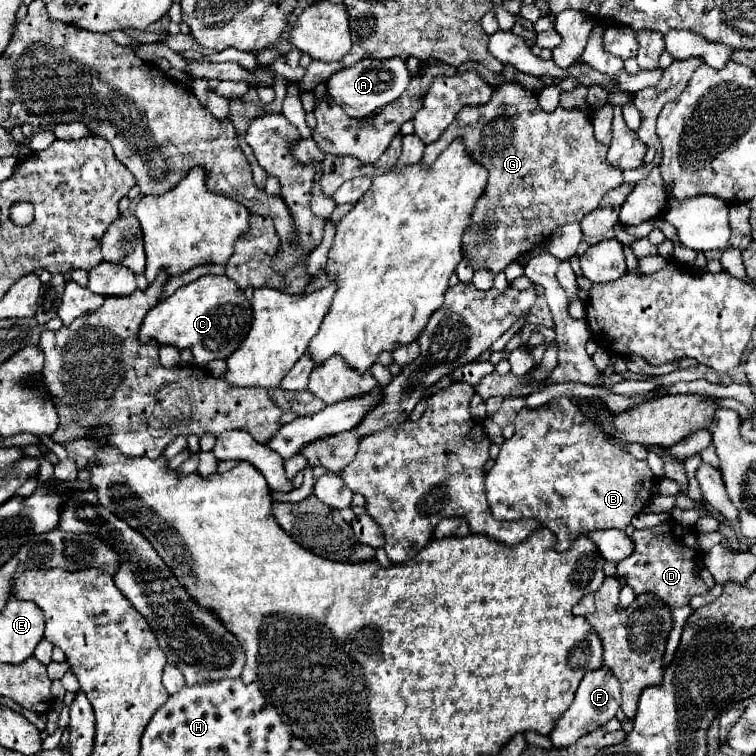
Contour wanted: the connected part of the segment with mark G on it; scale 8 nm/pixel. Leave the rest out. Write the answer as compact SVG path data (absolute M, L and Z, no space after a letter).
M514 81L496 87L492 99L486 105L464 107L456 115L452 125L444 131L444 135L440 135L436 143L426 145L422 165L430 167L454 139L462 139L466 151L472 155L472 161L488 169L484 197L476 201L472 223L468 225L468 231L464 231L462 237L464 257L468 257L470 267L474 271L486 269L492 275L504 271L520 255L532 251L534 247L546 245L544 241L548 241L560 225L580 223L584 215L598 207L600 199L608 191L624 183L620 167L608 167L608 147L596 141L592 123L588 121L586 113L578 109L568 111L562 107L558 107L552 113L546 113L538 107L536 93Z

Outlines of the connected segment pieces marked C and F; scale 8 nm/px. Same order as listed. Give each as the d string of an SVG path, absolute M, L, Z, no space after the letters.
M204 275L148 311L140 325L140 341L156 341L156 345L174 345L178 349L192 347L196 363L204 367L214 359L232 355L248 335L250 325L252 307L244 291L226 275Z
M600 667L598 671L592 671L588 675L584 675L584 679L580 681L580 687L576 691L574 703L570 705L570 709L558 719L556 723L556 731L552 731L550 739L554 743L554 747L570 747L572 743L576 743L582 735L596 731L600 727L604 727L620 709L620 683L618 679L612 675L612 671L608 671L606 667Z

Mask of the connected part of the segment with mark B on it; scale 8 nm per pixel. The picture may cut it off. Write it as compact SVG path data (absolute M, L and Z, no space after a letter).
M556 397L536 409L524 405L516 415L514 427L516 431L512 439L502 443L494 467L486 473L486 495L490 509L500 521L516 521L522 517L540 519L544 527L556 535L556 551L566 551L578 535L590 531L624 529L630 525L632 517L644 509L644 485L648 485L648 497L652 495L654 475L646 461L636 461L626 449L612 445L604 431L582 417L578 407L568 397Z

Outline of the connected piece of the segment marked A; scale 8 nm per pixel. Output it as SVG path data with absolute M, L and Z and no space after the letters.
M394 57L388 59L386 63L382 61L372 61L372 59L362 59L352 67L344 67L340 71L336 71L328 81L326 81L326 91L330 95L330 99L340 105L348 116L352 118L362 118L370 115L372 111L392 103L394 99L398 99L406 87L408 87L410 75L408 75L408 67L402 59Z

